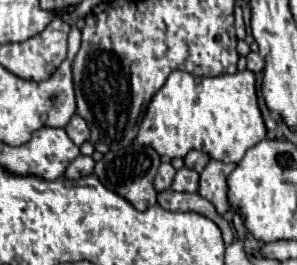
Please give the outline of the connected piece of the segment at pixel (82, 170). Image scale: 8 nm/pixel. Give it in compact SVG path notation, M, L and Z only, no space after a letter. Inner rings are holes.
M77 156L69 166L67 166L67 170L65 170L65 178L69 178L69 180L79 180L79 176L89 176L89 174L93 174L93 166L95 166L95 162L93 162L93 158L91 156Z

